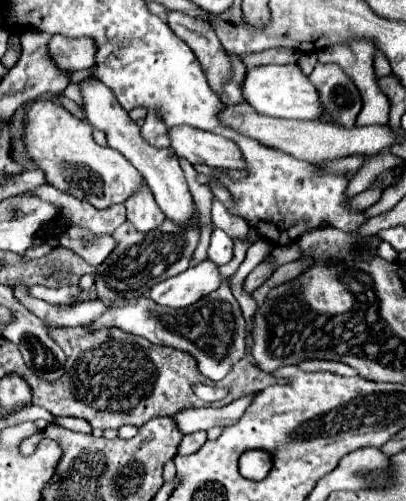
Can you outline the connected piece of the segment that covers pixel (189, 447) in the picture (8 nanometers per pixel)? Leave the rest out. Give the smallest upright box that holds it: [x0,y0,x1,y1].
[177,432,205,456]

